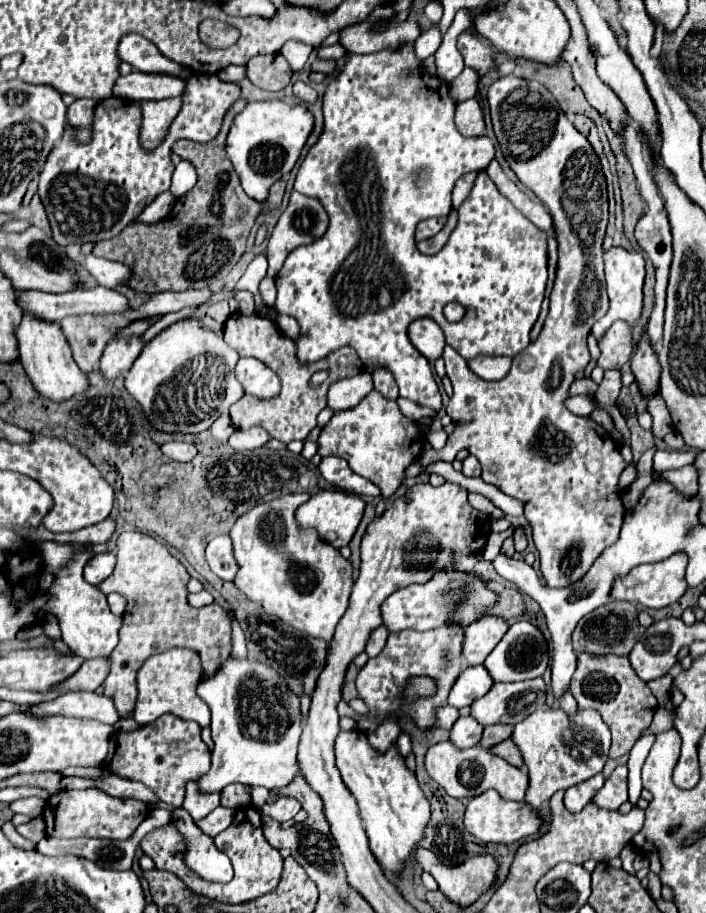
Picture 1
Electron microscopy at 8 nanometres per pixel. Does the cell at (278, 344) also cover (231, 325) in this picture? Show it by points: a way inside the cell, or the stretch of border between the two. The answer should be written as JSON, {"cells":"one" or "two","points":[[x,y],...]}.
{"cells":"one","points":[[265,349],[234,338]]}

